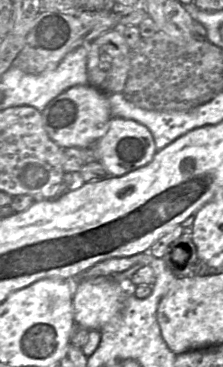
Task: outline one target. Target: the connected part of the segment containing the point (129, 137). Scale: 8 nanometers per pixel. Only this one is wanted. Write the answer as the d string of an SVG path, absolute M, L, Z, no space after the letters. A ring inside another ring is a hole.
M111 117L105 134L96 142L99 161L109 177L121 177L147 165L157 152L150 131L142 124L123 118Z

